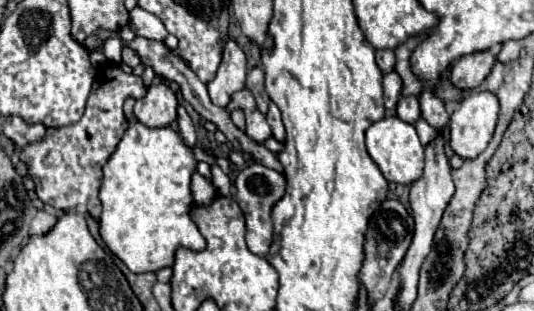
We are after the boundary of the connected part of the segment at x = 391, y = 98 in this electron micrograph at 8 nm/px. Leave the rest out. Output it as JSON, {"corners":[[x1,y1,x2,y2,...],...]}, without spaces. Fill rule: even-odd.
{"corners":[[394,70,384,74,384,106,386,108,396,108,400,88,402,88,402,80,398,78,398,74]]}

